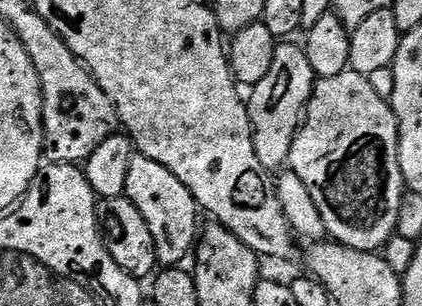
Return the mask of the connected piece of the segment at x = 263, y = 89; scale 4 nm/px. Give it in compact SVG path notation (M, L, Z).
M283 40L276 45L269 76L250 87L246 99L257 160L261 160L263 167L272 172L282 171L288 165L293 140L303 125L303 116L307 112L307 105L311 103L317 81L306 49L302 45L294 46L293 43L291 40Z

